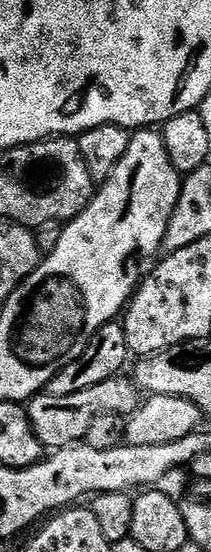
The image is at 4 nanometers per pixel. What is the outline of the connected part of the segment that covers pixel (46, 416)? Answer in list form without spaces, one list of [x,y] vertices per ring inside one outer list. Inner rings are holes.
[[[118,376],[103,380],[103,384],[95,384],[91,388],[83,388],[83,392],[75,392],[71,396],[51,396],[48,392],[41,392],[38,398],[27,402],[29,423],[42,447],[56,452],[64,450],[84,439],[87,428],[95,416],[104,414],[120,414],[128,416],[138,408],[139,387],[132,377]]]

